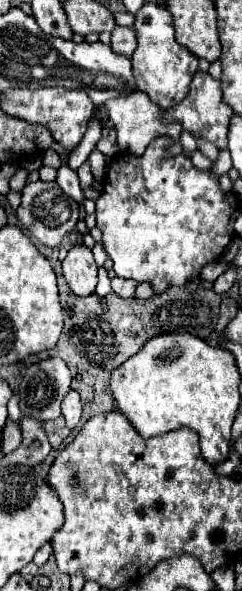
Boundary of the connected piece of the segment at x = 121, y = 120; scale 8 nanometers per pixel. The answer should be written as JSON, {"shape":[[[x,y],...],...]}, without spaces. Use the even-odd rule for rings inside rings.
{"shape":[[[142,91],[130,92],[130,94],[106,101],[108,116],[114,122],[114,128],[118,132],[118,144],[122,152],[130,154],[142,154],[146,146],[156,138],[156,136],[172,136],[174,140],[180,138],[182,126],[180,124],[164,124],[162,122],[162,108],[156,106]]]}

